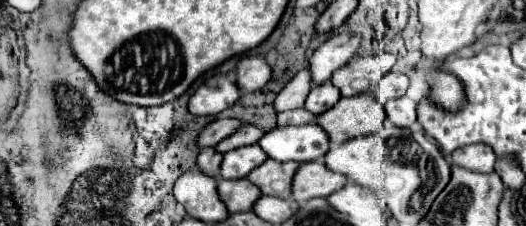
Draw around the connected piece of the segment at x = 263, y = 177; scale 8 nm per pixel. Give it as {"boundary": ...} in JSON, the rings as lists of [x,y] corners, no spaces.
{"boundary":[[[266,159],[260,167],[250,171],[248,179],[262,191],[262,195],[274,195],[280,199],[292,197],[292,177],[298,171],[300,163],[288,161],[278,163],[274,159]]]}

